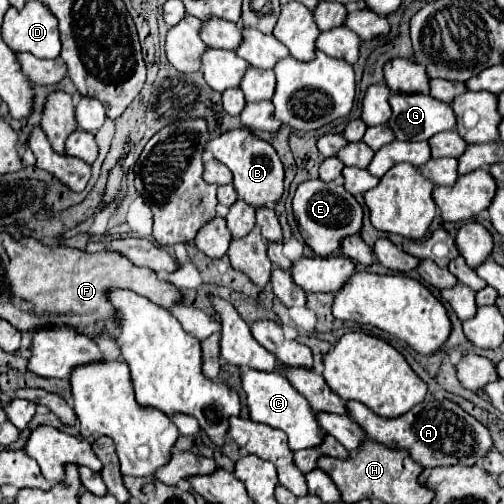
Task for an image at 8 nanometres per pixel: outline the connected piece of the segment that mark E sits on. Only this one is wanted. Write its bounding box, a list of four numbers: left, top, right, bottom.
[292,181,362,257]

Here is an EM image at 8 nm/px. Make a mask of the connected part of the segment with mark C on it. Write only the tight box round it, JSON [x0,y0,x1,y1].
[242,369,326,451]

